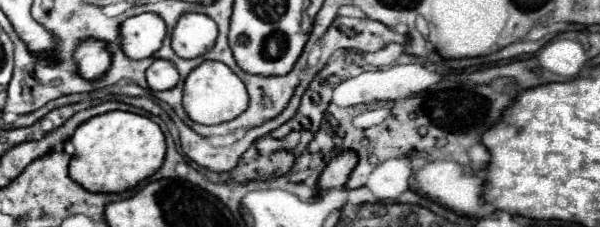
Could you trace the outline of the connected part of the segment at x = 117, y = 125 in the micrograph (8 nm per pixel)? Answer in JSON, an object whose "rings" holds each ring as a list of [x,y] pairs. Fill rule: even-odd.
{"rings":[[[110,111],[82,123],[70,139],[76,153],[70,161],[70,177],[90,193],[122,193],[134,189],[142,179],[154,175],[166,155],[160,127],[136,113]]]}

